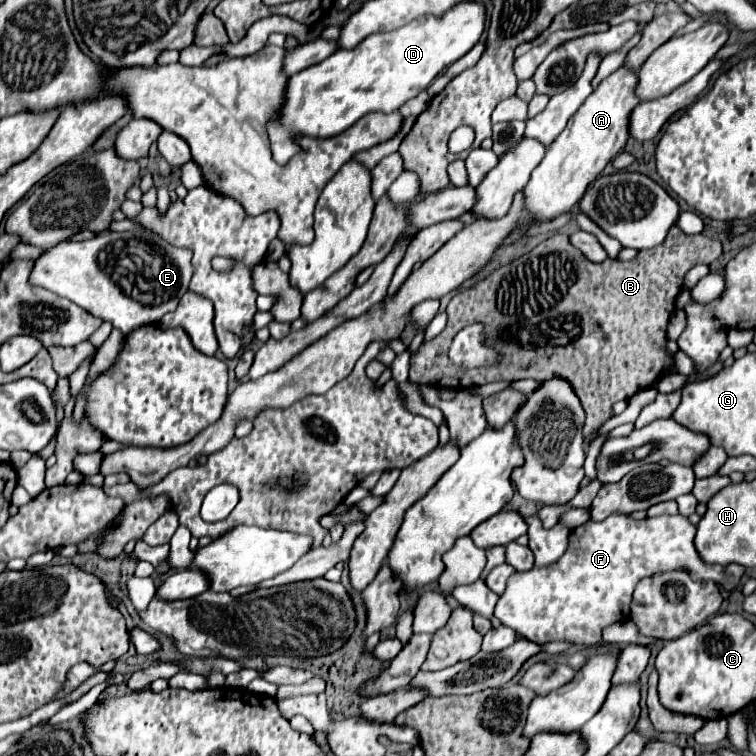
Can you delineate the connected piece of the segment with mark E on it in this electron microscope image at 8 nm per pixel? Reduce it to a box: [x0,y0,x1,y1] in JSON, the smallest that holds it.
[29,231,193,335]

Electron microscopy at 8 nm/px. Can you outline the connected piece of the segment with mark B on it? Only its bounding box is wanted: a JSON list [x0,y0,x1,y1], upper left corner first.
[409,227,721,437]

